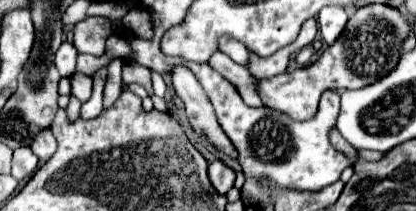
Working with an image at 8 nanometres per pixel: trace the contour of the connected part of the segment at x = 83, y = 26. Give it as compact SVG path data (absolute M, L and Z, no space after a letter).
M85 17L73 29L73 43L79 53L103 55L105 41L111 35L111 21L105 17Z

